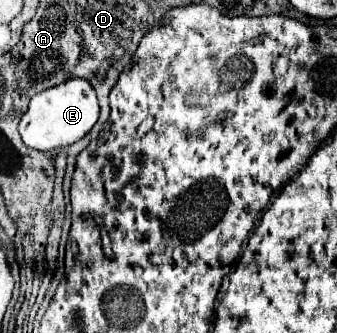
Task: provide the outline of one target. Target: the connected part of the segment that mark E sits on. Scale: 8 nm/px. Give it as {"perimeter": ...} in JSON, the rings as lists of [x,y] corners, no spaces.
{"perimeter":[[[70,78],[58,86],[42,90],[30,98],[28,110],[18,124],[18,132],[28,148],[34,150],[56,150],[70,146],[84,138],[98,120],[96,92],[84,78]]]}

